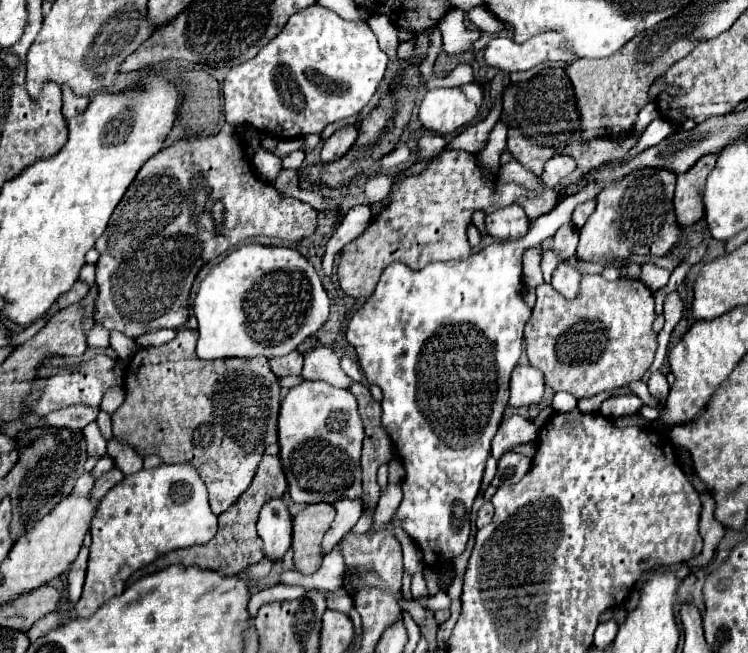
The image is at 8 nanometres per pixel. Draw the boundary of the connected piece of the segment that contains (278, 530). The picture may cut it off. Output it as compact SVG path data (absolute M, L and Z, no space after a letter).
M282 498L268 500L258 518L258 536L264 542L266 558L280 560L292 542L292 514Z

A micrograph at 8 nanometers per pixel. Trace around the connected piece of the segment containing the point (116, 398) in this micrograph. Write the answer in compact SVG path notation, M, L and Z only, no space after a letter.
M112 388L106 392L102 399L100 408L109 414L113 414L124 401L122 388Z

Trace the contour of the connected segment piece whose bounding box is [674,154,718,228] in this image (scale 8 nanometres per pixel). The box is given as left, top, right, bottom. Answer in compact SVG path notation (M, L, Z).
M708 154L700 158L688 172L678 176L674 208L676 208L678 224L682 228L696 224L704 216L704 204L702 204L704 182L710 170L716 166L716 160L718 154Z

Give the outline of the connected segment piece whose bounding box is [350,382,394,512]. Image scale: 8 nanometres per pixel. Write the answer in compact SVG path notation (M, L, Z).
M352 384L350 390L360 406L364 406L364 412L360 412L360 418L364 422L364 448L362 448L362 502L364 502L364 510L374 510L380 498L380 486L376 482L376 472L378 466L384 462L392 460L392 440L388 436L388 432L384 430L380 418L382 418L382 408L380 404L370 396L370 390L364 384Z

